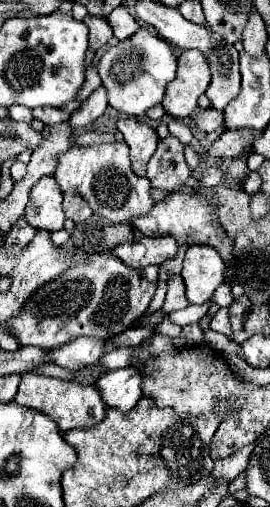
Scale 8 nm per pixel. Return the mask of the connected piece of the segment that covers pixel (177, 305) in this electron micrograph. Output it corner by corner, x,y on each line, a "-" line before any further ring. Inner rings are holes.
175,275
167,281
167,285
169,285
169,289
167,289
167,297
165,297
165,303
163,303
163,311
173,313
177,309
185,309
189,305
189,301
185,297
183,279
179,275

